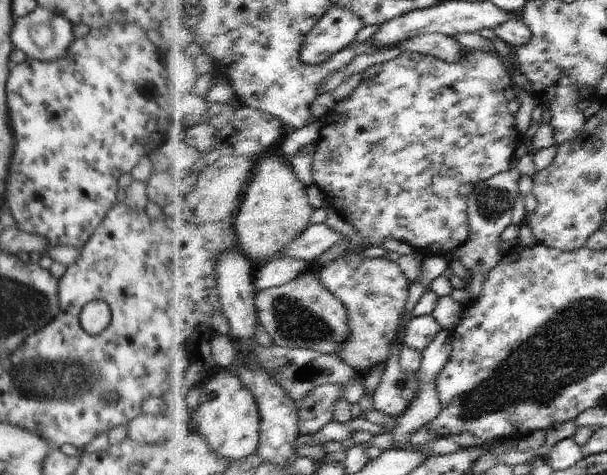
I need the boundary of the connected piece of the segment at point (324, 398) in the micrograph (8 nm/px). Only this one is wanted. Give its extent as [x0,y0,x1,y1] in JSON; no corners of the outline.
[298,384,347,434]

